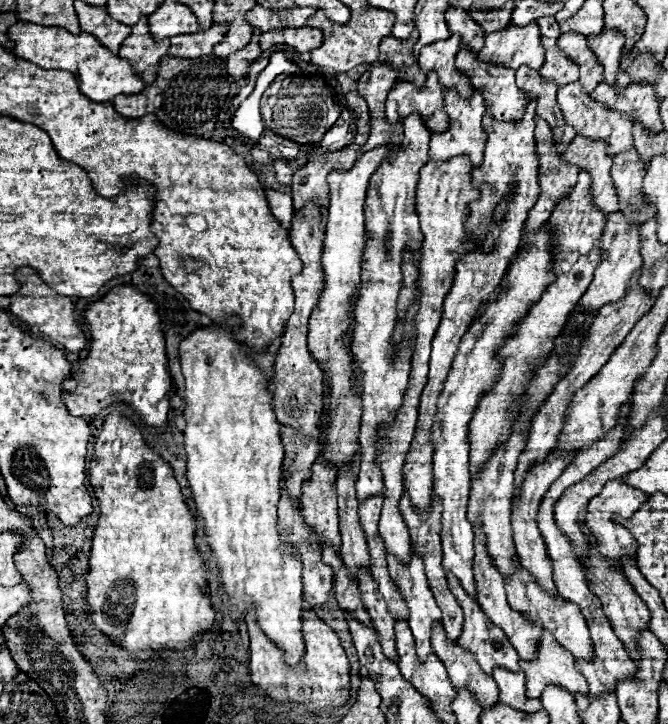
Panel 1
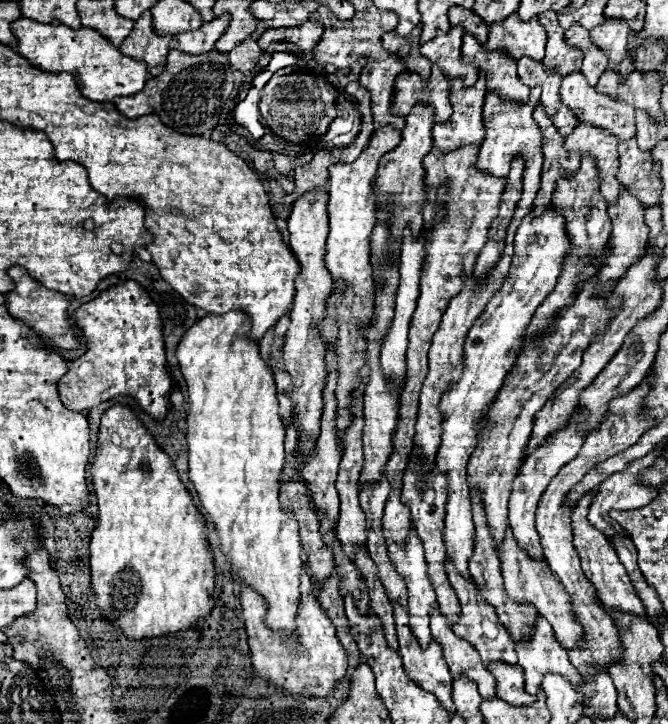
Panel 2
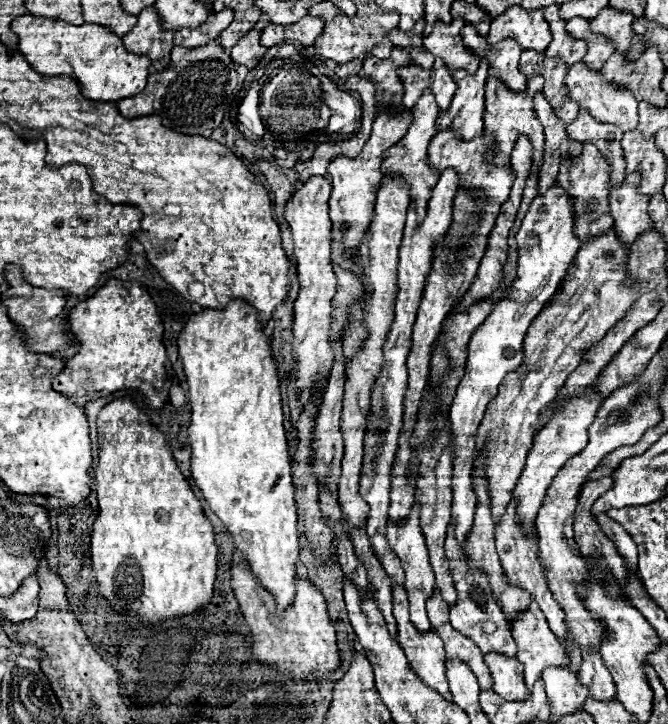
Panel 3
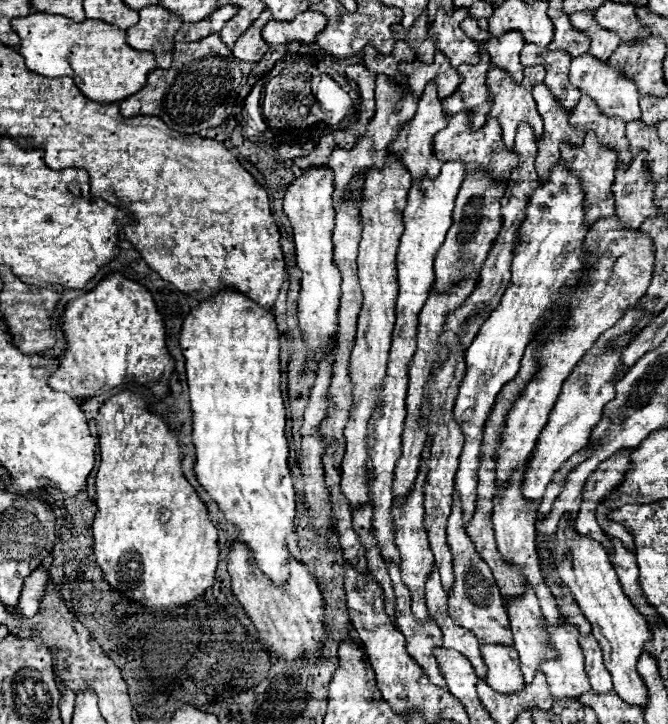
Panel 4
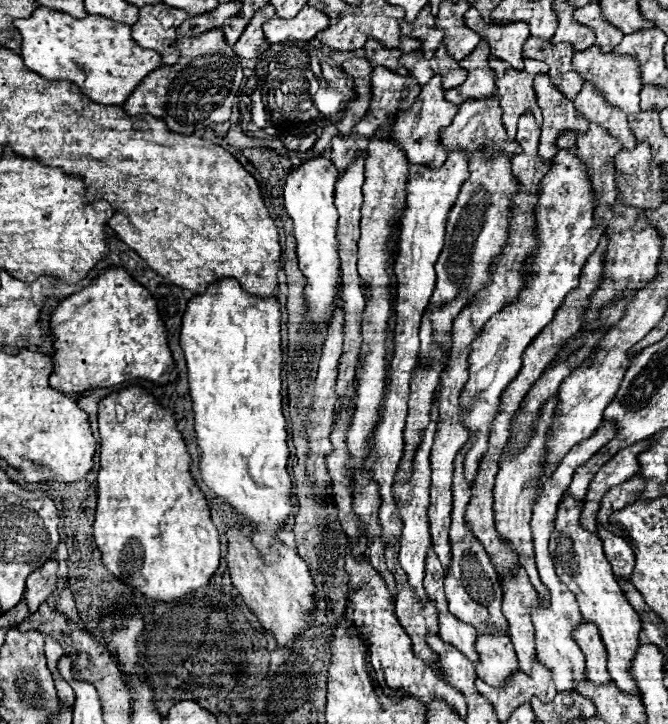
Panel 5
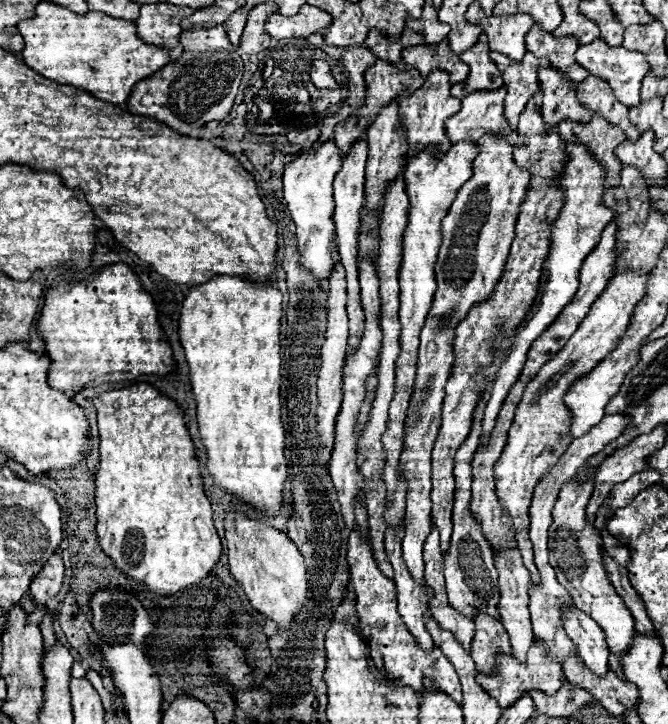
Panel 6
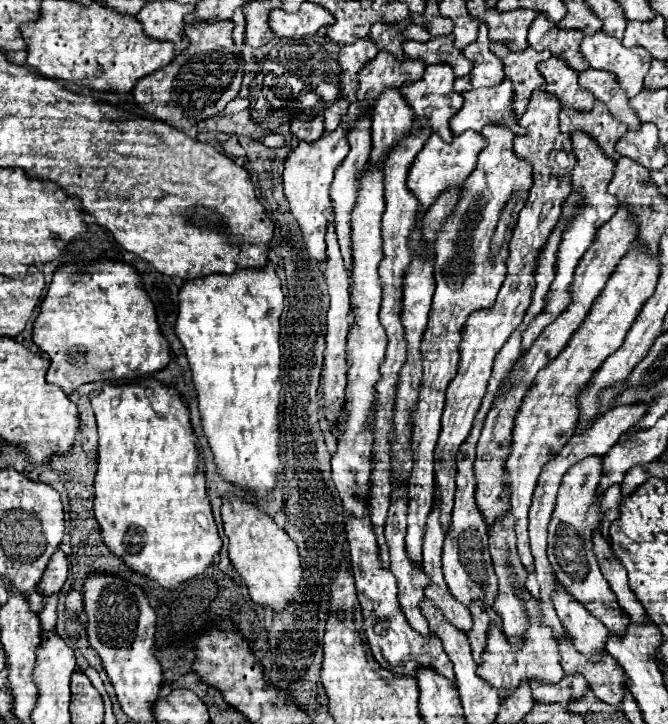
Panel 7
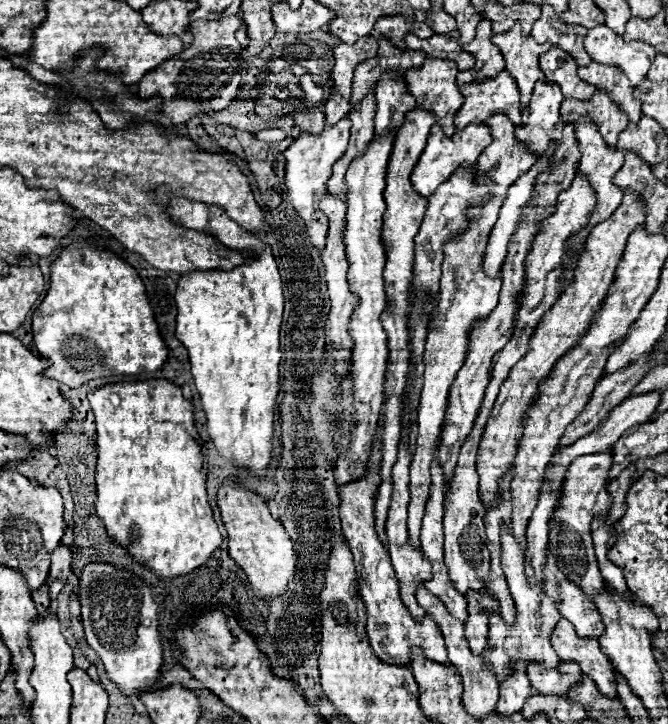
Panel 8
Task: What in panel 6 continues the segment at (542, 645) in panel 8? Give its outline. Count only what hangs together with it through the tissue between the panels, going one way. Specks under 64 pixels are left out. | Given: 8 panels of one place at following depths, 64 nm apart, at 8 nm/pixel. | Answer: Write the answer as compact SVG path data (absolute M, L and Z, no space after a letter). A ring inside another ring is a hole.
M534 638L528 654L526 654L526 660L520 662L518 658L514 656L506 656L506 654L498 654L496 656L496 674L482 674L478 672L476 674L476 682L482 684L482 688L494 696L500 704L500 708L506 708L510 706L516 698L520 698L522 694L530 692L530 690L544 690L546 694L554 694L560 686L562 686L562 666L558 664L558 660L554 660L552 656L548 656L546 648L540 644L540 640Z

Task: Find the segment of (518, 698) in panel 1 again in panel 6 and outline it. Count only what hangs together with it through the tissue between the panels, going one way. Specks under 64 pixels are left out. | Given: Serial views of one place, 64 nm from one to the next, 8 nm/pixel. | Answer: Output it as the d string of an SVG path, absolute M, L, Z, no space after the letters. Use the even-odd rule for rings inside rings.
M476 610L474 622L476 622L476 632L472 638L472 658L480 672L492 672L494 668L492 656L496 656L496 650L504 650L506 654L512 652L508 634L500 624L500 620L494 620L484 612Z

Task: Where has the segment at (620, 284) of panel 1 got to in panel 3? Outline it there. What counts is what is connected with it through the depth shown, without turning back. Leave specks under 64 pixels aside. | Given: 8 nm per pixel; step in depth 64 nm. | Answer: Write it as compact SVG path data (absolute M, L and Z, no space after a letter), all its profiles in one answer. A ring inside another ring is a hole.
M636 172L628 174L622 184L610 190L610 212L614 216L616 234L622 242L634 242L638 234L650 228L648 202L650 198L638 192L640 176Z

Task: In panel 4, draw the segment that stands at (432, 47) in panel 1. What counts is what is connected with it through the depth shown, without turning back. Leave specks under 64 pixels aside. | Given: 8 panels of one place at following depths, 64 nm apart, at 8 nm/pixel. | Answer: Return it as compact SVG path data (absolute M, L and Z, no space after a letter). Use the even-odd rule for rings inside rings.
M456 8L452 14L438 10L430 26L430 34L438 38L438 50L448 54L448 60L452 62L452 66L478 62L478 56L476 56L478 42L468 38L460 28L460 22L466 18L466 14L468 14L466 8Z

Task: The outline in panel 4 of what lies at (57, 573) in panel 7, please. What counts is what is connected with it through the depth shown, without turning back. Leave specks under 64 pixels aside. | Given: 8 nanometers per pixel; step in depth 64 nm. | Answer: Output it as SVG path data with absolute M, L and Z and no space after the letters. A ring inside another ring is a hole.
M48 566L36 568L36 570L24 580L24 588L22 588L22 594L20 594L20 602L18 602L16 608L12 608L10 612L20 610L24 618L36 616L38 606L40 606L40 602L42 602L42 598L44 598L44 592L46 592L46 588L48 588L48 582L50 582L50 570L48 570Z

